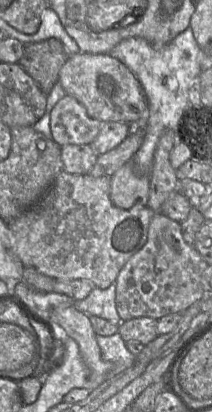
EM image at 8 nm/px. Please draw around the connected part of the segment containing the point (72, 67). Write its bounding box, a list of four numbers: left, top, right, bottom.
[58,54,148,123]

